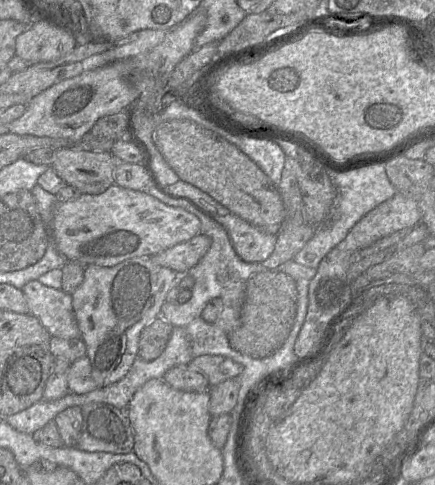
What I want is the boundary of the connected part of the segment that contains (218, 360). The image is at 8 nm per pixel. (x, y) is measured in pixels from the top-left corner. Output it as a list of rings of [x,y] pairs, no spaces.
[[[201,355],[194,357],[187,365],[189,369],[203,373],[215,386],[228,379],[236,379],[242,372],[242,366],[231,358],[220,355]]]

